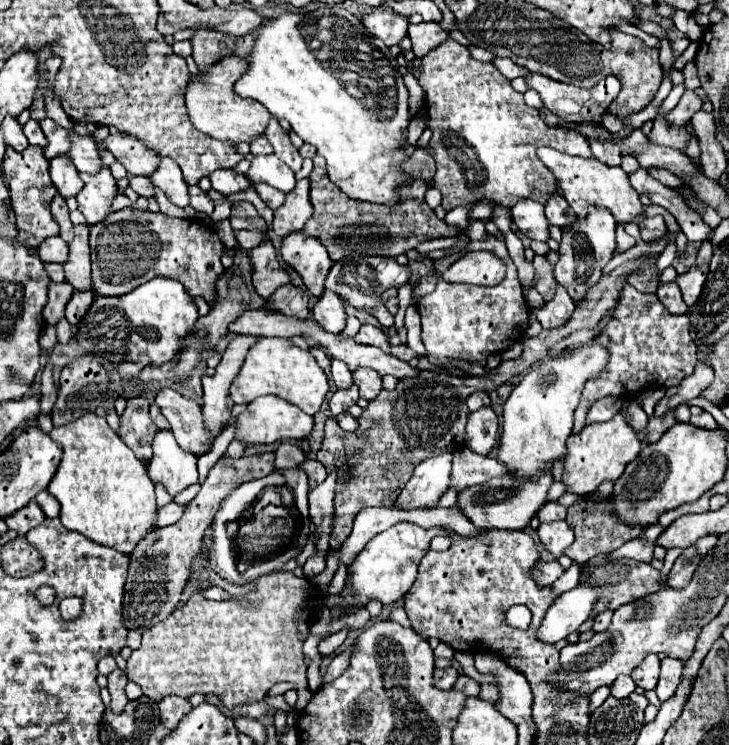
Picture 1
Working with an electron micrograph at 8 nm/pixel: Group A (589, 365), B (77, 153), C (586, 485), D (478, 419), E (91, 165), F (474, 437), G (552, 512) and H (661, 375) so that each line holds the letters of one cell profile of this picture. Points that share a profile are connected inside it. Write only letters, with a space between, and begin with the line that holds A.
A
B E
C
D F
G
H

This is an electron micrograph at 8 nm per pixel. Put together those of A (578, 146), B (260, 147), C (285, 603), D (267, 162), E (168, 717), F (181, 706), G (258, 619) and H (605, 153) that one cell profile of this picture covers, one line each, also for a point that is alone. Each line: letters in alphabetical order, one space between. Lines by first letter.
A
B
C G
D
E F
H

